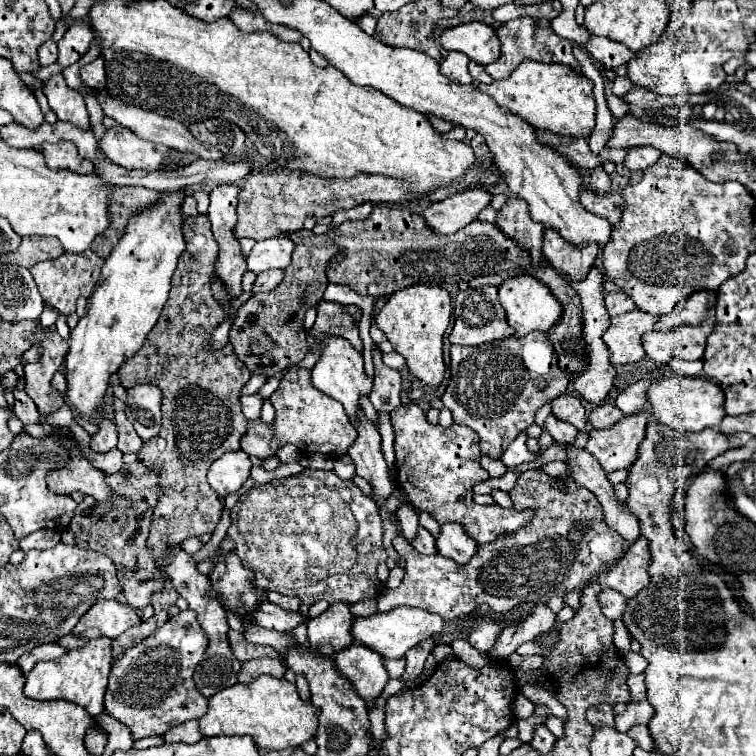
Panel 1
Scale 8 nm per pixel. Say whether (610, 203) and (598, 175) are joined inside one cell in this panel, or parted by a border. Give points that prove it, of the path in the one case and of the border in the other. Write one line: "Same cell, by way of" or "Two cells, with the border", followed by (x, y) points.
Two cells, with the border (589, 187), (592, 190), (592, 192), (596, 192), (600, 195), (610, 193)

